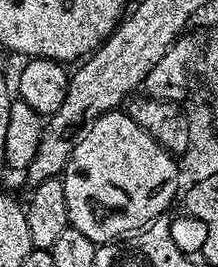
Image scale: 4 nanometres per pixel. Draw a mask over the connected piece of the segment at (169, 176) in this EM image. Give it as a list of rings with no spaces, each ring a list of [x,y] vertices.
[[[127,112],[102,114],[80,136],[80,142],[74,147],[62,174],[69,226],[82,231],[86,239],[97,243],[111,243],[135,234],[151,225],[153,221],[163,218],[168,204],[175,197],[177,200],[182,189],[180,173],[176,170],[176,161],[177,158],[167,153],[142,127],[138,127],[138,123],[134,123],[134,119],[130,119]]]

